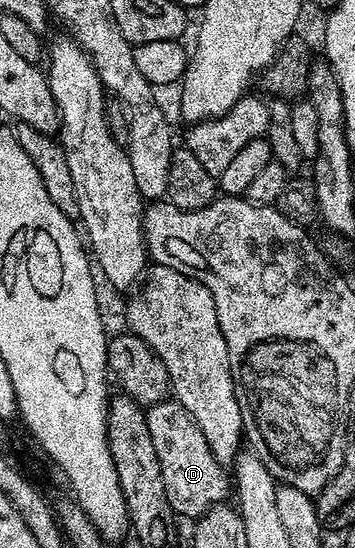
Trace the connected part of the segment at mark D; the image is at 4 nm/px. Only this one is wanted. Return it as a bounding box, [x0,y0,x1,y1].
[144,398,230,518]

